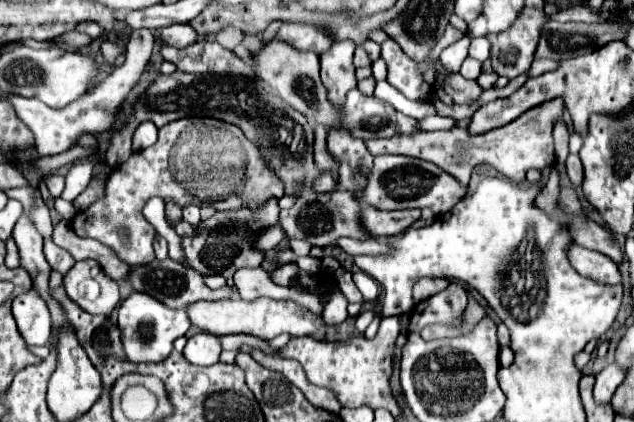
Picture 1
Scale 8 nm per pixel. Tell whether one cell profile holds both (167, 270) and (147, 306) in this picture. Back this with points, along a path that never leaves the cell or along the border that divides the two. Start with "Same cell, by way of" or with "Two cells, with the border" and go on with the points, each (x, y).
Two cells, with the border (135, 292), (148, 293), (151, 297), (158, 299), (162, 304), (167, 305), (167, 307), (170, 307), (171, 309), (185, 308)

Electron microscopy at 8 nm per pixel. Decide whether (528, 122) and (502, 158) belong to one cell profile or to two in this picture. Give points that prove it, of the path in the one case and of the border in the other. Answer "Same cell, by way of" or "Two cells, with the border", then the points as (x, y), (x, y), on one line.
Same cell, by way of (521, 143)

